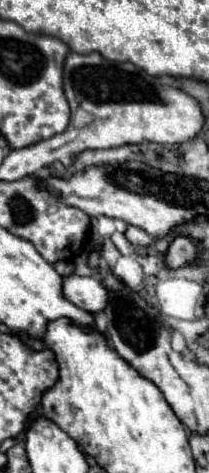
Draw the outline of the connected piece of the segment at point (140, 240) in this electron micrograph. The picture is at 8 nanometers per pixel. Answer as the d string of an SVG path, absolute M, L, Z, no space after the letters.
M128 226L128 230L126 230L126 234L124 234L132 244L136 244L136 246L150 246L150 244L154 244L156 240L152 240L144 230L140 230L140 228L136 228L136 226Z

